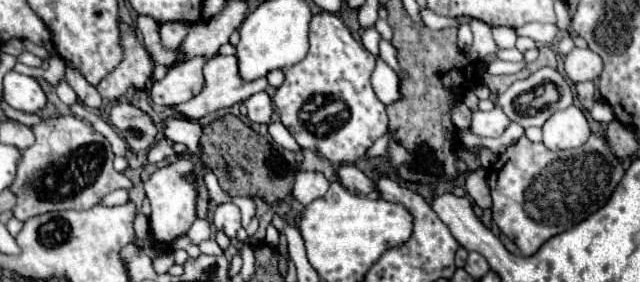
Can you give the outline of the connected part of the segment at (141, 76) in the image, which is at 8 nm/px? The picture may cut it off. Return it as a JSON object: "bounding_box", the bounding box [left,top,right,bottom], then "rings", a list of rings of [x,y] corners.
{"bounding_box":[98,19,154,99],"rings":[[[120,19],[120,47],[124,51],[122,61],[100,83],[98,93],[104,99],[118,99],[128,87],[142,91],[152,77],[154,63],[146,49],[134,49],[134,31]]]}

